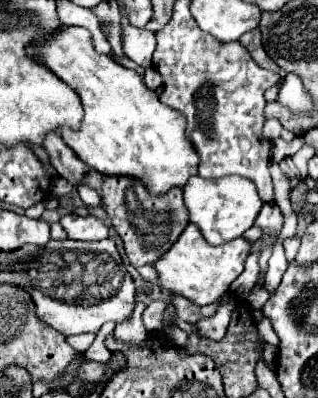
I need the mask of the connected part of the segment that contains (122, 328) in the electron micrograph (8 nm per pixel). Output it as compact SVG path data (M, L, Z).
M136 302L130 318L116 324L114 334L116 334L120 340L126 340L126 342L142 342L142 338L146 338L148 330L146 330L144 324L142 324L142 310L144 310L144 308L146 308L144 302Z

